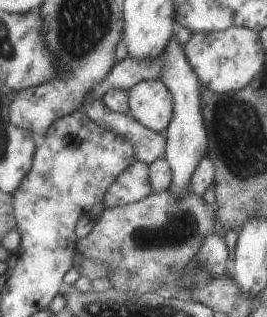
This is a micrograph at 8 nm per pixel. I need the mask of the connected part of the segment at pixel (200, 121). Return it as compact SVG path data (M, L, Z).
M175 37L165 51L165 66L162 81L171 89L175 97L175 117L169 125L167 134L167 160L173 169L173 182L168 190L178 199L191 193L193 175L203 159L208 155L209 137L203 114L201 89L204 83L194 71L184 51Z

